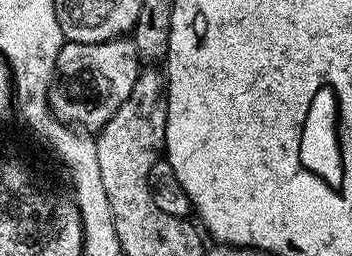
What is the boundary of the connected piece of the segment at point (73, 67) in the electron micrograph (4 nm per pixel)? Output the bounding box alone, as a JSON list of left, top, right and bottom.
[47,36,140,135]

